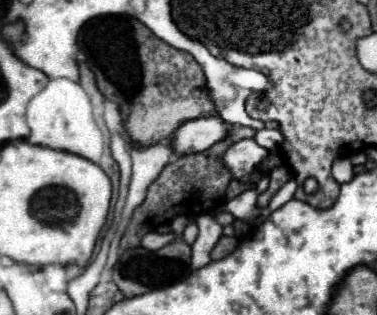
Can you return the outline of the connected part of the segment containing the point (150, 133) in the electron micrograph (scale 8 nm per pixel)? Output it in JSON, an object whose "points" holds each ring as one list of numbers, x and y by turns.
{"points":[[103,16,87,22,79,34,79,46,95,72,99,90,119,104,127,136,143,146,169,142,181,124,215,110,195,58,159,40,133,16]]}

